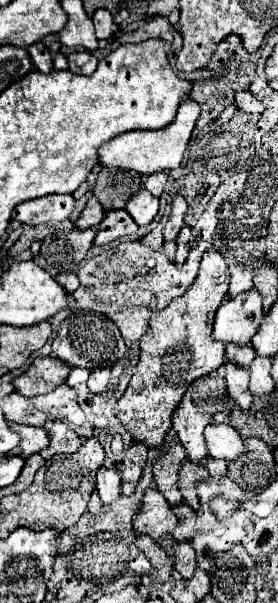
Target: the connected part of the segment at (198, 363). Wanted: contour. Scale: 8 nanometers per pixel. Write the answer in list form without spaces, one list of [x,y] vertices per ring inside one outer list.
[[[216,249],[206,251],[202,257],[202,263],[200,263],[198,277],[196,277],[194,285],[190,287],[190,291],[184,293],[184,297],[178,297],[176,301],[172,301],[172,305],[168,305],[168,309],[164,309],[164,313],[156,313],[156,317],[152,317],[148,333],[140,339],[140,361],[134,367],[126,393],[122,395],[122,399],[118,401],[118,405],[114,409],[116,417],[126,427],[126,431],[132,435],[134,441],[138,441],[150,449],[162,447],[164,437],[172,427],[172,413],[180,405],[180,399],[184,397],[184,391],[188,389],[188,385],[192,381],[196,381],[196,377],[204,377],[204,375],[216,371],[220,365],[224,365],[224,345],[212,337],[212,323],[214,323],[216,309],[222,303],[222,297],[226,297],[228,277],[230,277],[228,265],[222,259],[222,255]]]

